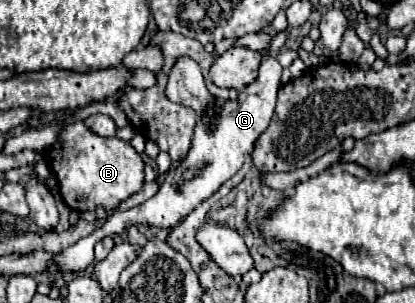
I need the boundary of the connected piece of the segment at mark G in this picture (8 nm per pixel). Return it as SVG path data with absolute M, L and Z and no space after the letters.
M266 53L262 57L260 63L260 75L258 79L248 85L244 91L238 93L238 99L234 101L224 101L224 99L216 99L208 93L200 67L188 59L182 57L168 79L168 87L166 87L166 97L174 103L182 103L184 107L192 107L196 111L198 123L194 129L194 137L192 137L192 147L188 151L188 155L166 173L164 183L160 185L158 193L148 199L146 203L124 211L124 213L114 213L98 231L94 231L90 237L80 239L78 243L74 243L72 247L64 249L56 261L58 261L58 271L82 271L86 269L92 261L94 261L94 245L98 239L102 237L112 237L112 235L120 235L128 225L136 225L136 223L148 223L154 227L174 227L174 223L178 223L178 219L182 219L182 215L188 215L198 203L202 203L204 199L208 199L212 193L216 193L220 189L220 185L224 181L228 181L250 157L254 143L258 141L258 137L268 129L272 115L274 115L274 105L276 105L276 93L280 89L280 77L282 77L282 65L278 63L278 59L270 53Z

